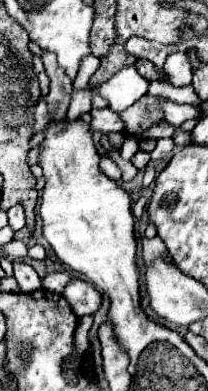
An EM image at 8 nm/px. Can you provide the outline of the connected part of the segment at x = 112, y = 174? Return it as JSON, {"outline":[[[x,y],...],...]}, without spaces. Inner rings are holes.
{"outline":[[[101,156],[101,170],[103,170],[111,180],[119,180],[119,178],[121,178],[119,166],[117,166],[109,156]]]}

